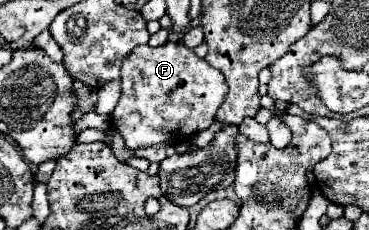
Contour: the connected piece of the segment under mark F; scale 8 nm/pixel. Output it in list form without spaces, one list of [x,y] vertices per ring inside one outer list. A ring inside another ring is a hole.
[[[168,41],[162,47],[136,47],[124,59],[122,97],[110,117],[128,149],[150,147],[168,143],[168,133],[186,139],[208,129],[226,93],[224,75],[182,43]]]

